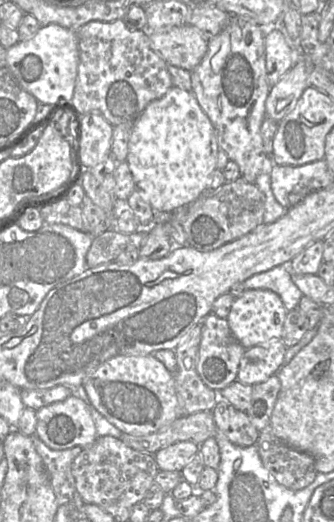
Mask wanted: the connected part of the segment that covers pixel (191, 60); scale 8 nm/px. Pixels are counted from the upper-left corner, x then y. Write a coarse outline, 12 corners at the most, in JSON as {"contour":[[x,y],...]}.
{"contour":[[184,24],[148,31],[168,64],[192,71],[208,39]]}

